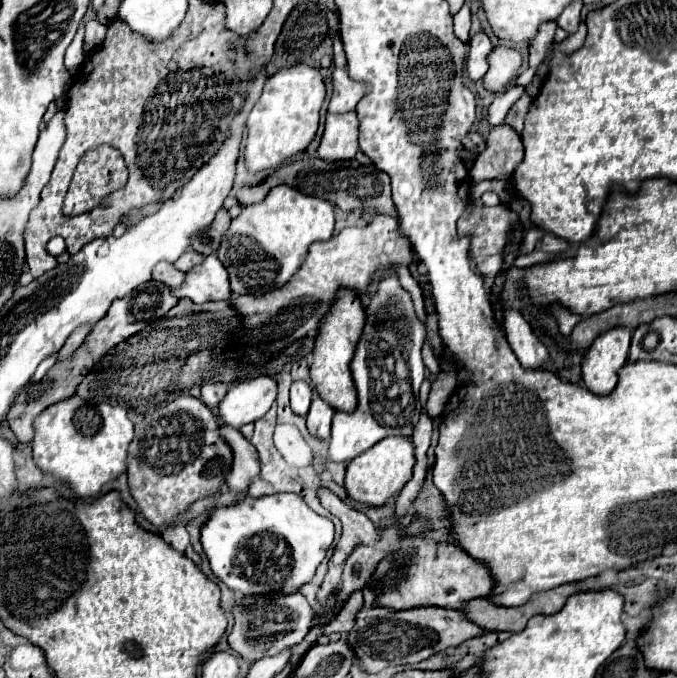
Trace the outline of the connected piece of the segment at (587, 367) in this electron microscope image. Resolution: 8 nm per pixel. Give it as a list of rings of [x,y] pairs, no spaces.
[[[613,328],[595,338],[581,364],[583,382],[591,392],[605,396],[615,390],[619,380],[617,372],[625,366],[629,356],[629,342],[629,328]]]

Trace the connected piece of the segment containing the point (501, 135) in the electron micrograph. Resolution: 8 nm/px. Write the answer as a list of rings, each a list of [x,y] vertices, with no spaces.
[[[499,124],[491,130],[487,138],[485,152],[479,154],[471,166],[471,180],[477,184],[487,178],[505,178],[509,180],[515,168],[523,160],[523,144],[519,134],[509,124]]]

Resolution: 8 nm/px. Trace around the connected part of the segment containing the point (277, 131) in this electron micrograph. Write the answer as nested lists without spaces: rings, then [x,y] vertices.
[[[295,64],[281,68],[267,78],[259,100],[247,118],[247,144],[245,144],[245,168],[251,174],[263,170],[277,170],[295,154],[303,152],[317,134],[319,108],[325,100],[325,84],[317,68],[307,64]]]

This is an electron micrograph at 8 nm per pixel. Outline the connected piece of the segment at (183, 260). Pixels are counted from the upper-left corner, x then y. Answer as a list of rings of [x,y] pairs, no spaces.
[[[187,250],[187,252],[175,262],[175,266],[177,266],[181,272],[189,272],[193,266],[201,264],[203,260],[205,260],[203,254],[199,254],[199,252],[195,252],[195,250]]]

